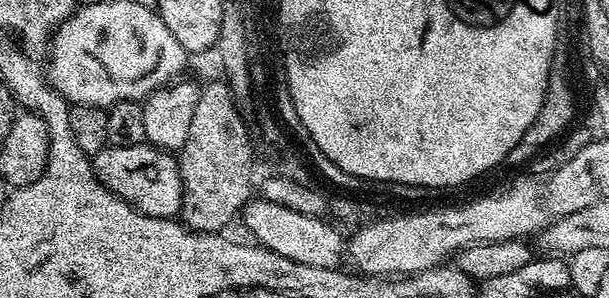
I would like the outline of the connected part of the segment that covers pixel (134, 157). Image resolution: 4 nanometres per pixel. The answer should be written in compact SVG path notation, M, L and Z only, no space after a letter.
M148 143L135 147L115 147L108 144L91 160L95 175L101 182L143 215L173 219L180 214L183 179L178 158L170 150L157 149Z

